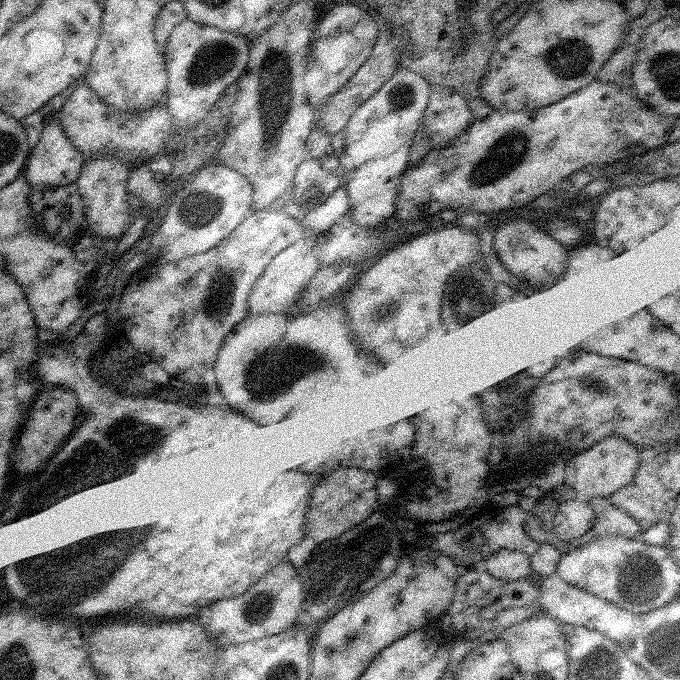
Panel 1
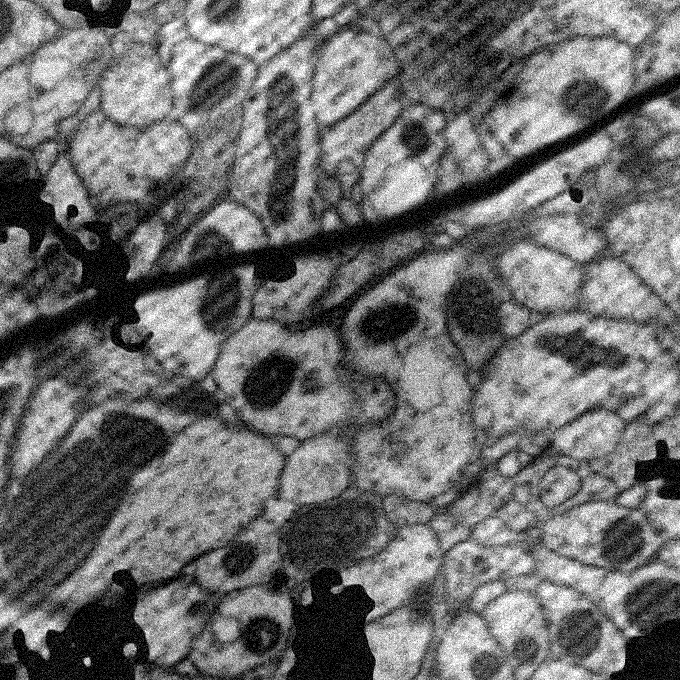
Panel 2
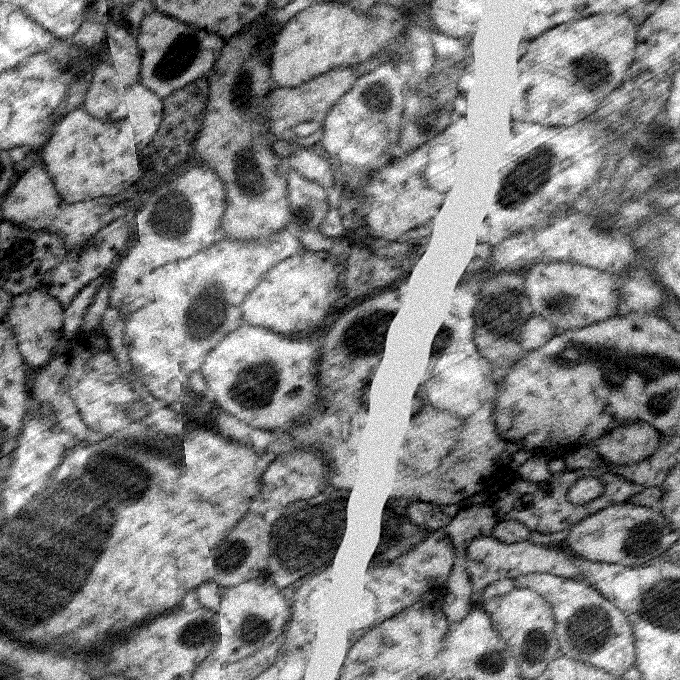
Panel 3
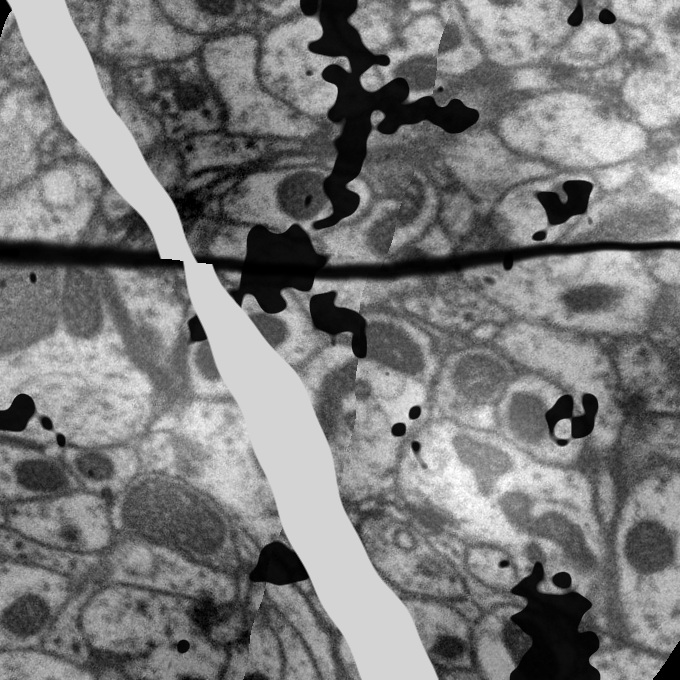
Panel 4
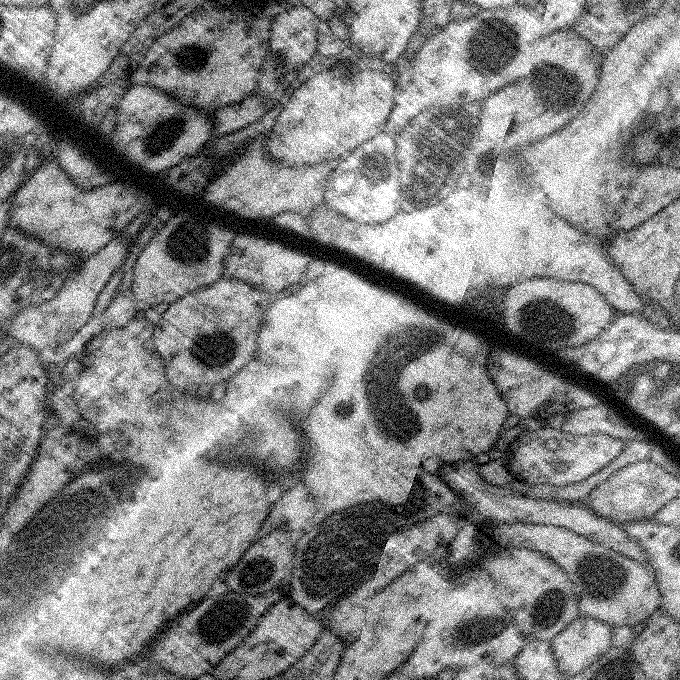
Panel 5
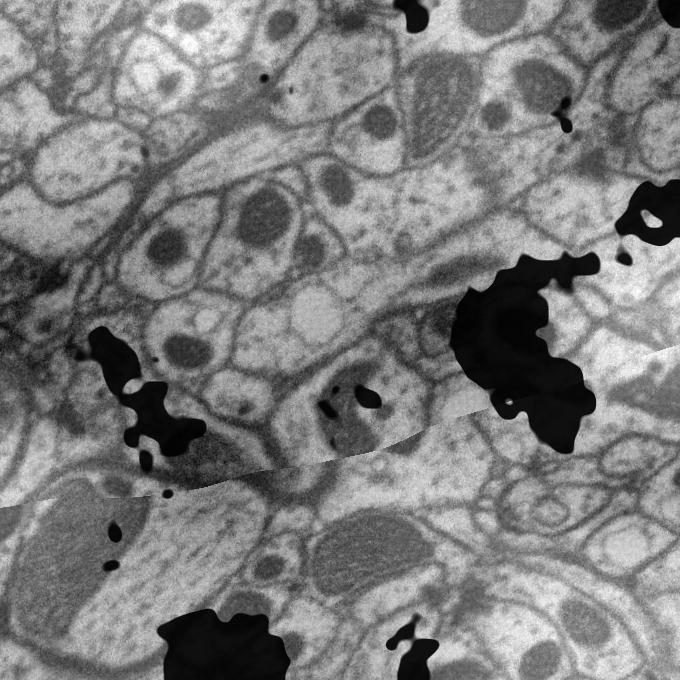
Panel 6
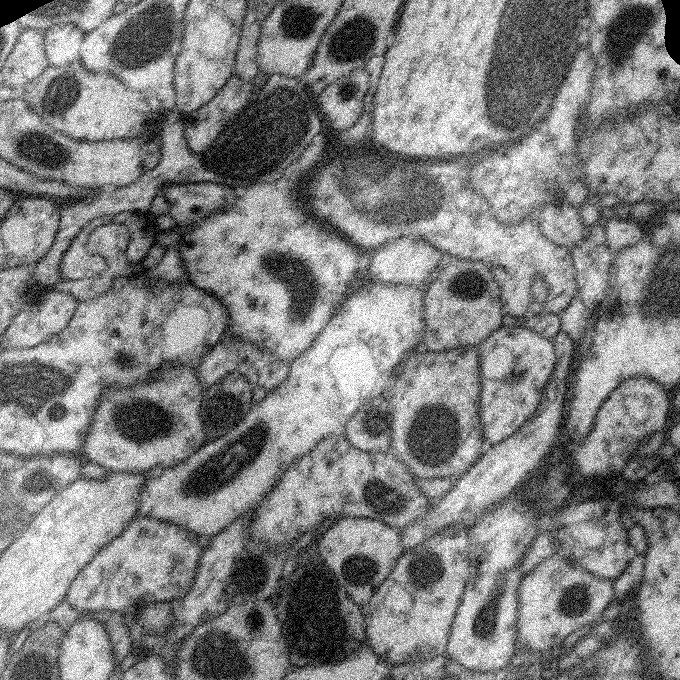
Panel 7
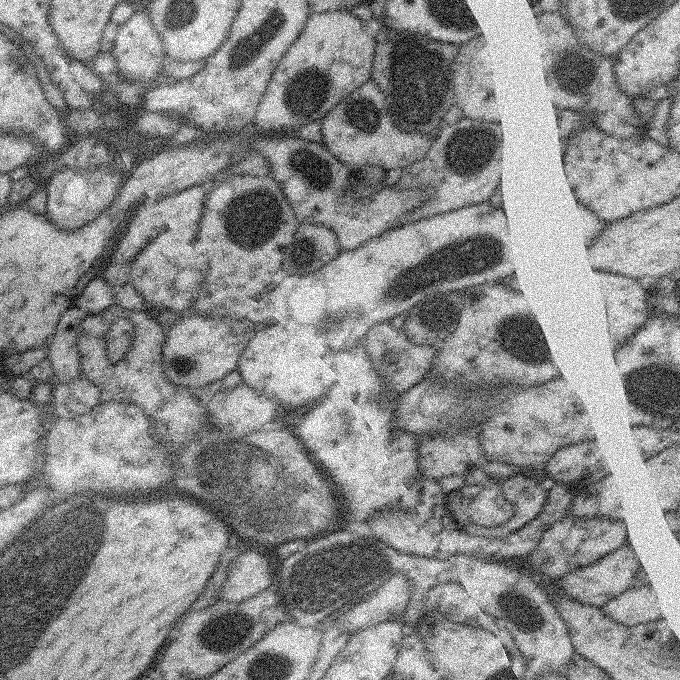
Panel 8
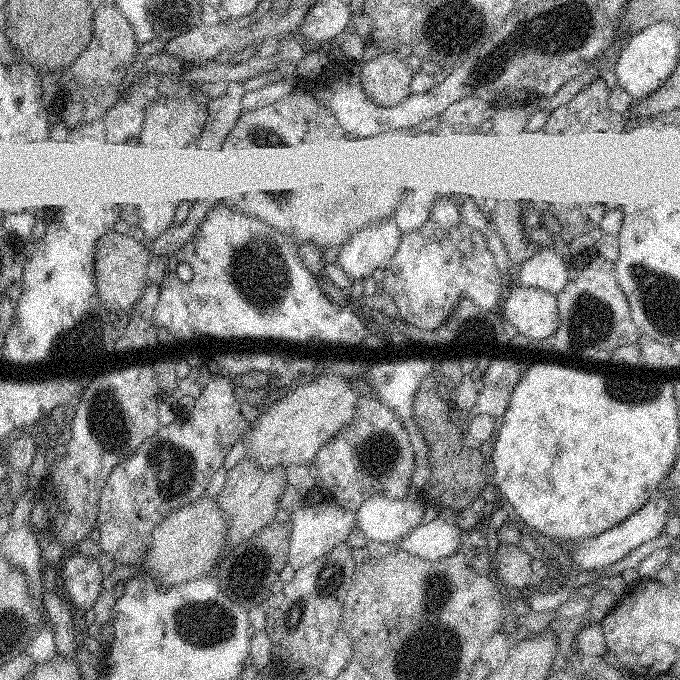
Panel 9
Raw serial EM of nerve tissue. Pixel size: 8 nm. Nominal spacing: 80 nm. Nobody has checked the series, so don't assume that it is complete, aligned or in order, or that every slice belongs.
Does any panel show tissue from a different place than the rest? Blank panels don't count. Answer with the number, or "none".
9

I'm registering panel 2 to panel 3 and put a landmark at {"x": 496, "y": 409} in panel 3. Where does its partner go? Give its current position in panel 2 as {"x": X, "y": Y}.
{"x": 465, "y": 400}

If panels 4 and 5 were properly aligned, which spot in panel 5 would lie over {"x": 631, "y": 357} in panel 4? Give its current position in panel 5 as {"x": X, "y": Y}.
{"x": 580, "y": 203}

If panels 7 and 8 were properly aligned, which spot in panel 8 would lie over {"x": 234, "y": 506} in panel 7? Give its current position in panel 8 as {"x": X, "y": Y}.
{"x": 459, "y": 220}

